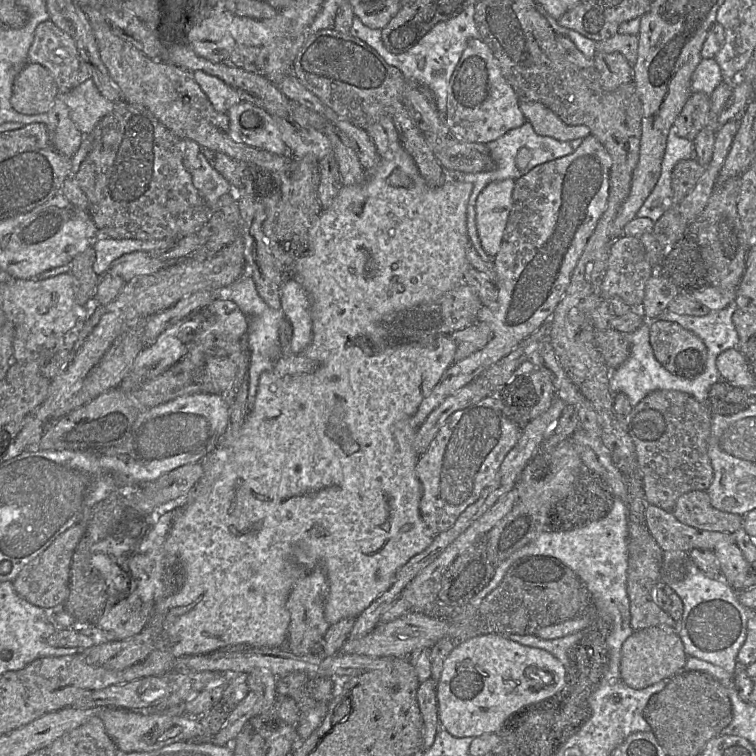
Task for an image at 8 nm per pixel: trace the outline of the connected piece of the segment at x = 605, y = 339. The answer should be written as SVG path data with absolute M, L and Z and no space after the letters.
M595 329L594 340L605 363L610 368L618 368L630 355L630 333L613 329Z

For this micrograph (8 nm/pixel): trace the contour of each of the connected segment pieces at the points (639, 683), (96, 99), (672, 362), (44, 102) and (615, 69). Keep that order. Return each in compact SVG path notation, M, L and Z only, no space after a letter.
M657 626L641 629L634 631L622 645L620 675L629 687L644 689L683 670L687 657L683 642L675 630Z
M91 79L62 94L63 101L69 110L70 119L83 135L91 134L99 121L114 108L114 103L102 96Z
M656 320L650 325L650 344L657 360L672 374L695 378L706 367L703 340L675 322Z
M28 62L14 80L10 103L20 114L44 114L58 93L51 73L40 64Z
M596 50L592 59L600 74L604 91L614 91L632 81L632 66L621 53L604 53Z

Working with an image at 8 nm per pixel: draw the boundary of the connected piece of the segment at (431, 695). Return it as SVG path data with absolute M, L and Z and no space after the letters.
M430 677L421 682L417 690L417 702L423 721L422 749L428 749L433 745L436 734L441 728L438 717L436 685L437 683Z

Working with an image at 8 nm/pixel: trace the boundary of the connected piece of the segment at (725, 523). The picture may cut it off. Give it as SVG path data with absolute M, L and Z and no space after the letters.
M706 490L690 491L680 496L672 514L680 522L697 529L725 533L742 528L744 521L744 516L713 507Z

